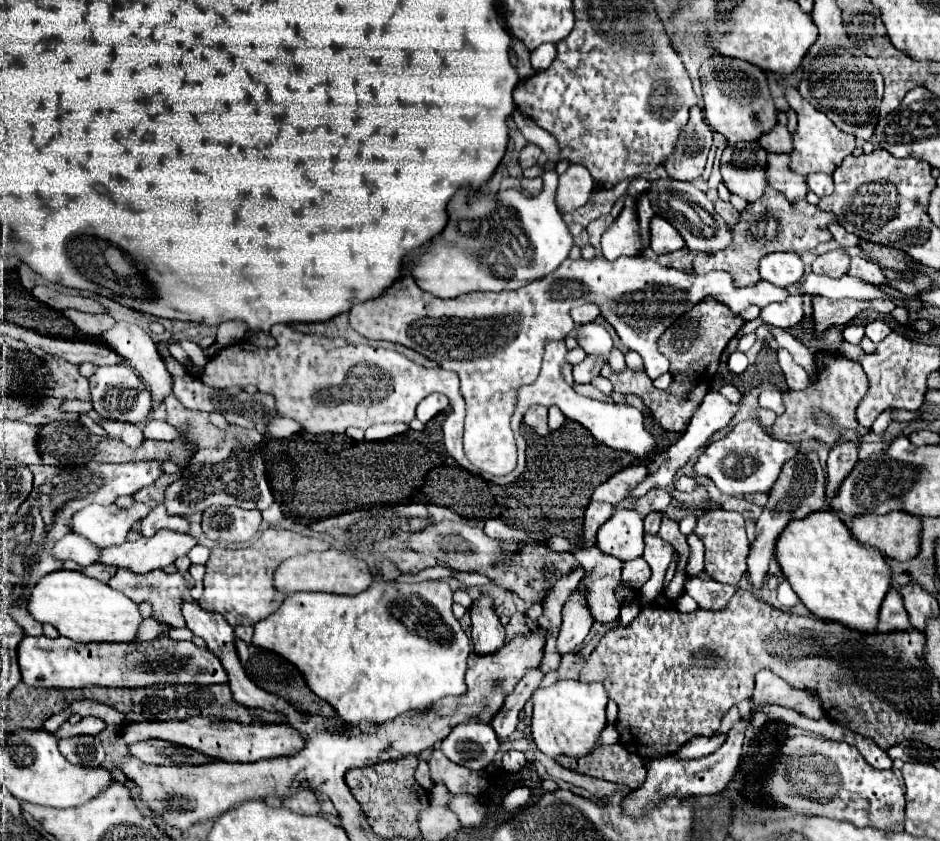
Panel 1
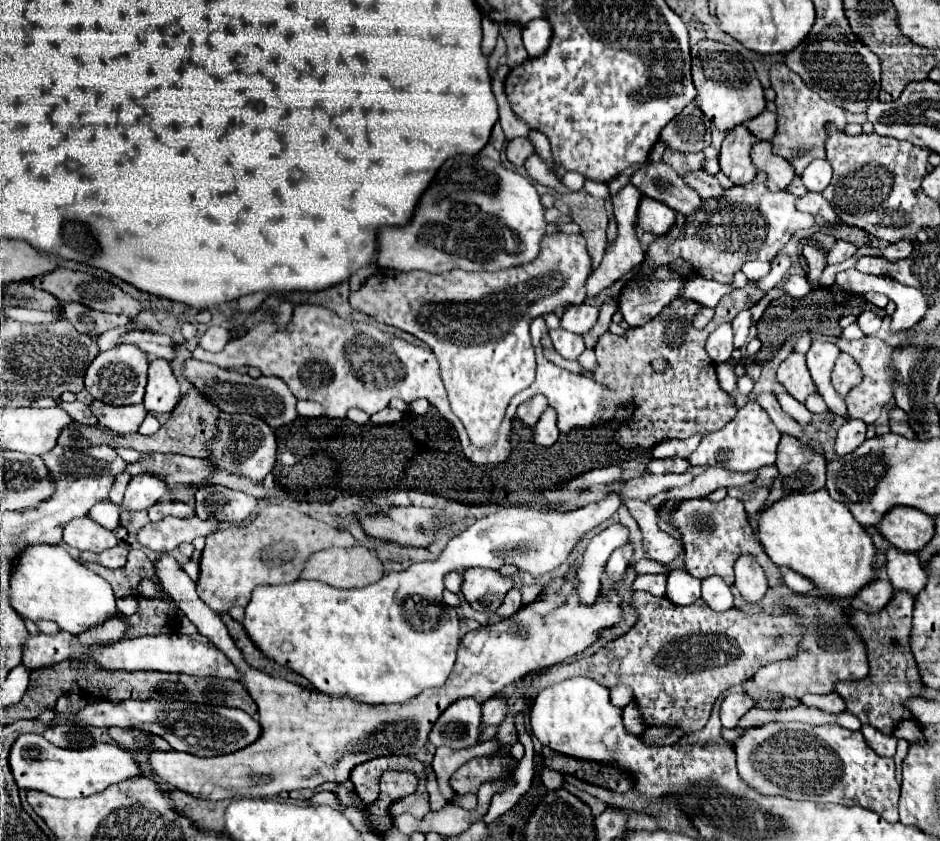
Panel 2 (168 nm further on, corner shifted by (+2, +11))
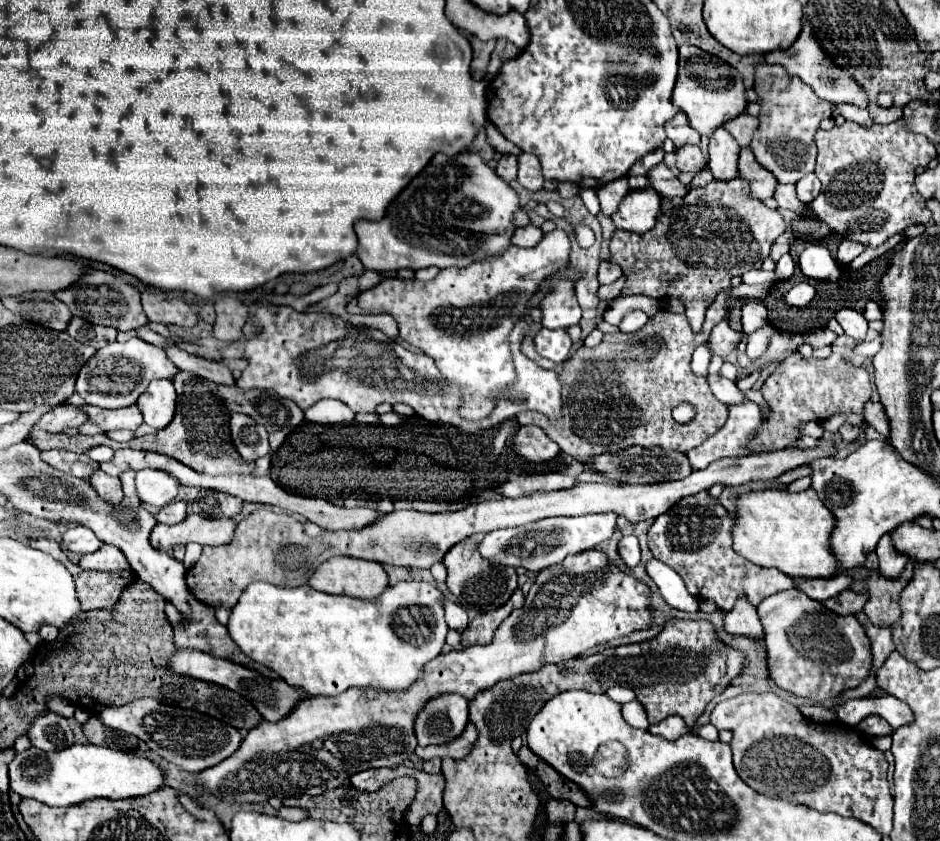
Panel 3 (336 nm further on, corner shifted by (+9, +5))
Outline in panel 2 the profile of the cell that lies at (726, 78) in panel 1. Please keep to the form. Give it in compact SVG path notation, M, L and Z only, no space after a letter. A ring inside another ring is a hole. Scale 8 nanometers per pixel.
M710 39L698 41L692 47L692 81L698 91L696 105L718 131L730 131L732 127L760 115L766 109L764 91L752 63L734 53L730 45Z

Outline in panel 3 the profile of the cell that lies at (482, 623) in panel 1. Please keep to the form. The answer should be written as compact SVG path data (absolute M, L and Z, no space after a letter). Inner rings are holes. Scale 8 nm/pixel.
M465 539L451 547L443 559L443 565L447 567L447 589L455 595L455 601L465 607L469 617L473 619L475 615L493 611L501 607L511 593L517 587L517 573L513 567L505 565L495 565L491 561L485 561L481 555L477 555L477 541L475 539Z

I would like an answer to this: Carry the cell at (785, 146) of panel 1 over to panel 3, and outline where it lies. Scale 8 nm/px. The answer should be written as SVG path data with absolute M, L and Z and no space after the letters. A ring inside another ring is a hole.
M745 113L745 115L739 115L737 119L725 123L723 127L737 139L739 147L749 147L753 133L757 131L757 123L759 123L757 117L751 117L751 115Z

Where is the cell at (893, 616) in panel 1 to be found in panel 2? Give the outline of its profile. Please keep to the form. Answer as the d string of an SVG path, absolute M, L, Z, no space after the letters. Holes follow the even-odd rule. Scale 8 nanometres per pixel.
M872 581L866 587L860 589L860 593L856 593L856 597L850 599L850 607L852 609L860 609L866 613L878 613L882 609L882 605L886 605L892 599L892 585L890 581Z

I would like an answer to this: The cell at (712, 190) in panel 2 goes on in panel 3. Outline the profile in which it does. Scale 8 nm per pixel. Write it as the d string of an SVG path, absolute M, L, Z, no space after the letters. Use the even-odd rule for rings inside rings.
M659 163L655 165L651 171L649 171L649 181L653 185L653 189L659 193L659 195L667 195L667 197L685 197L689 193L689 187L685 183L681 183L675 175L671 175L671 171L665 167L665 163Z

